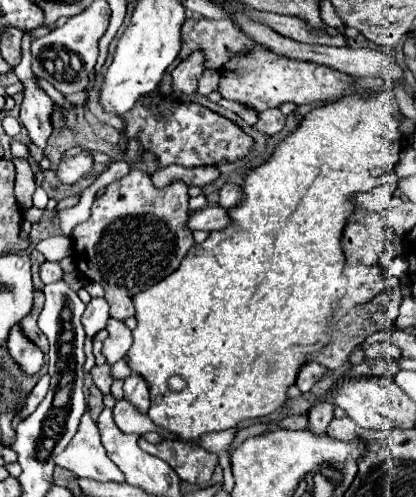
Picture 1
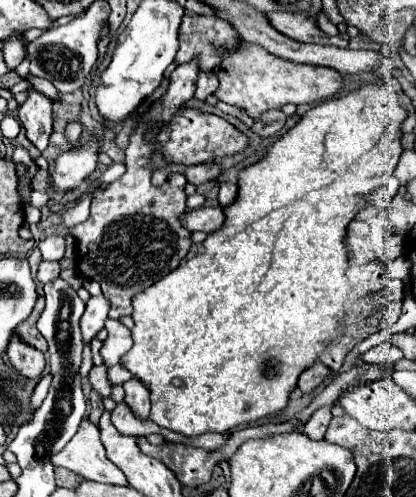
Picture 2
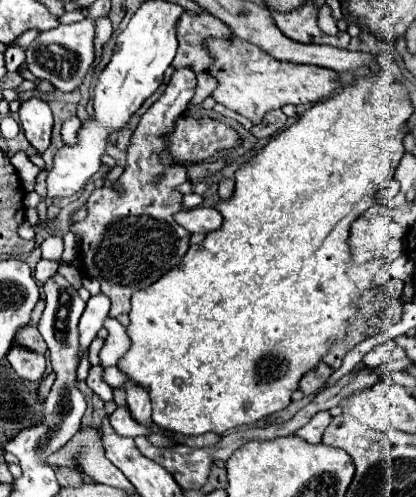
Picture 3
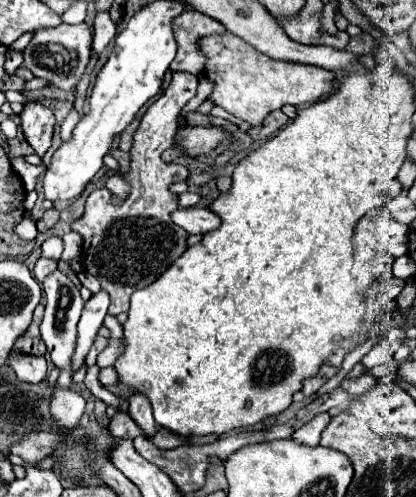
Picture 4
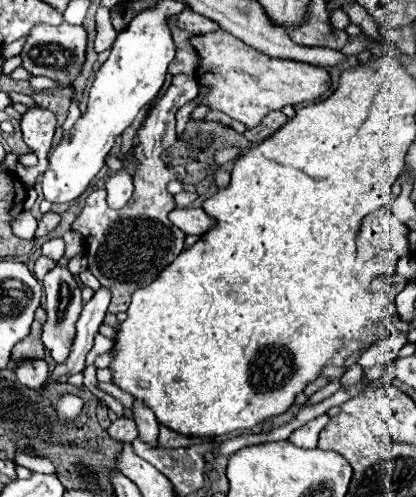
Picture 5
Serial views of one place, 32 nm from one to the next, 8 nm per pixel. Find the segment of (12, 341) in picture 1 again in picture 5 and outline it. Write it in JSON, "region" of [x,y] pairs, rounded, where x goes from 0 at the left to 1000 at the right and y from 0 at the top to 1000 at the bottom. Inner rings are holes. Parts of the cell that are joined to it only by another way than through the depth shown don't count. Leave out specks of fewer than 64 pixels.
{"region":[[[77,724],[67,732],[48,732],[48,740],[38,740],[38,757],[43,757],[48,773],[58,773],[63,781],[77,781],[87,789],[101,789],[101,781],[120,765],[115,736],[106,724]]]}

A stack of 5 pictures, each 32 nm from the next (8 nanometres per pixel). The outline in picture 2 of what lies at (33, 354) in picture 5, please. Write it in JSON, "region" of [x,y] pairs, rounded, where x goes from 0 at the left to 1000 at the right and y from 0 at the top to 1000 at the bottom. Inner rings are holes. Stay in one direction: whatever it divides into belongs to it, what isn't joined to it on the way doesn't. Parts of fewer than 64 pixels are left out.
{"region":[[[96,596],[91,608],[87,608],[87,616],[82,616],[82,624],[77,624],[77,636],[58,652],[48,652],[48,660],[38,660],[38,676],[58,692],[67,692],[67,696],[77,696],[77,700],[87,700],[96,708],[111,708],[115,692],[111,692],[106,676],[96,676],[96,668],[87,660],[87,648],[91,648],[91,636],[101,632],[101,624],[106,624],[106,600]]]}

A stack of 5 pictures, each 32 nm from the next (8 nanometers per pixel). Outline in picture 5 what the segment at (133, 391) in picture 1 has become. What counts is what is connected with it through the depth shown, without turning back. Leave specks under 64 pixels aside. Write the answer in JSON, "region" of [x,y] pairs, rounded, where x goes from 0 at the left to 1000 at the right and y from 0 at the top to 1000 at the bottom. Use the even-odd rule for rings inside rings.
{"region":[[[332,805],[322,809],[322,837],[337,869],[337,885],[365,901],[380,901],[380,845],[361,821],[346,821]]]}

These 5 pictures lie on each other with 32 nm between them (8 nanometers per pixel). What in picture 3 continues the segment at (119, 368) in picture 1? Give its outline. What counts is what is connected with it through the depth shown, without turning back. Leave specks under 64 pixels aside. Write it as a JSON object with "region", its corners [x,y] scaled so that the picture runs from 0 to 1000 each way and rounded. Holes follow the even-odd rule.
{"region":[[[269,736],[269,740],[250,740],[245,765],[250,765],[264,781],[288,781],[288,777],[298,777],[303,757],[298,757],[279,736]]]}

